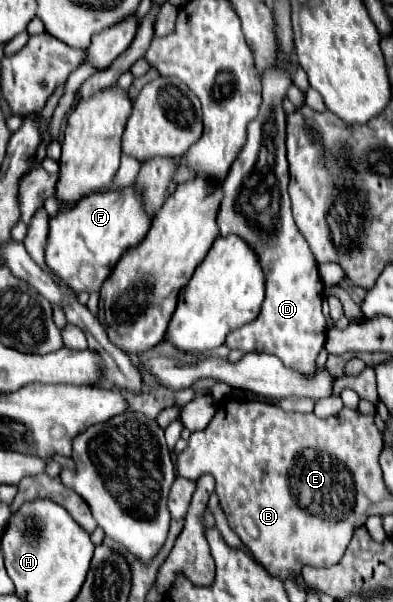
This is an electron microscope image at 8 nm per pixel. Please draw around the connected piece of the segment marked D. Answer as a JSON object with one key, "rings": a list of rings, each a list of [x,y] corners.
{"rings":[[[270,68],[270,72],[262,72],[262,104],[260,114],[248,124],[248,140],[234,160],[226,180],[222,182],[224,200],[218,214],[218,226],[220,234],[238,234],[242,236],[252,250],[260,256],[262,270],[266,274],[266,298],[262,304],[260,316],[230,332],[226,338],[226,344],[230,350],[242,350],[242,352],[264,352],[274,354],[282,360],[286,368],[292,368],[302,374],[310,374],[316,368],[316,356],[324,348],[326,342],[326,322],[322,316],[322,278],[318,274],[318,264],[304,240],[304,236],[298,232],[296,222],[292,218],[290,208],[290,196],[288,196],[288,160],[286,160],[286,112],[282,108],[282,100],[286,98],[286,92],[292,84],[292,68]]]}

